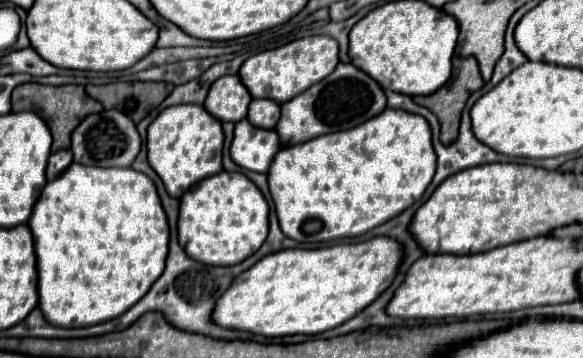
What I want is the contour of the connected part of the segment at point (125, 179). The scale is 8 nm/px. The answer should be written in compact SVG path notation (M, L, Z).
M70 164L66 168L66 172L62 172L56 180L52 180L44 186L40 200L36 202L34 212L28 220L28 226L34 234L36 258L38 258L38 292L40 292L38 308L44 312L44 318L50 324L64 326L64 328L80 328L80 326L92 326L92 324L100 324L100 322L118 318L130 306L134 306L164 272L164 262L166 262L166 254L168 254L168 240L170 240L168 218L166 218L166 212L162 208L162 202L160 202L160 196L156 192L154 182L146 174L136 172L134 168L98 168L98 166Z

